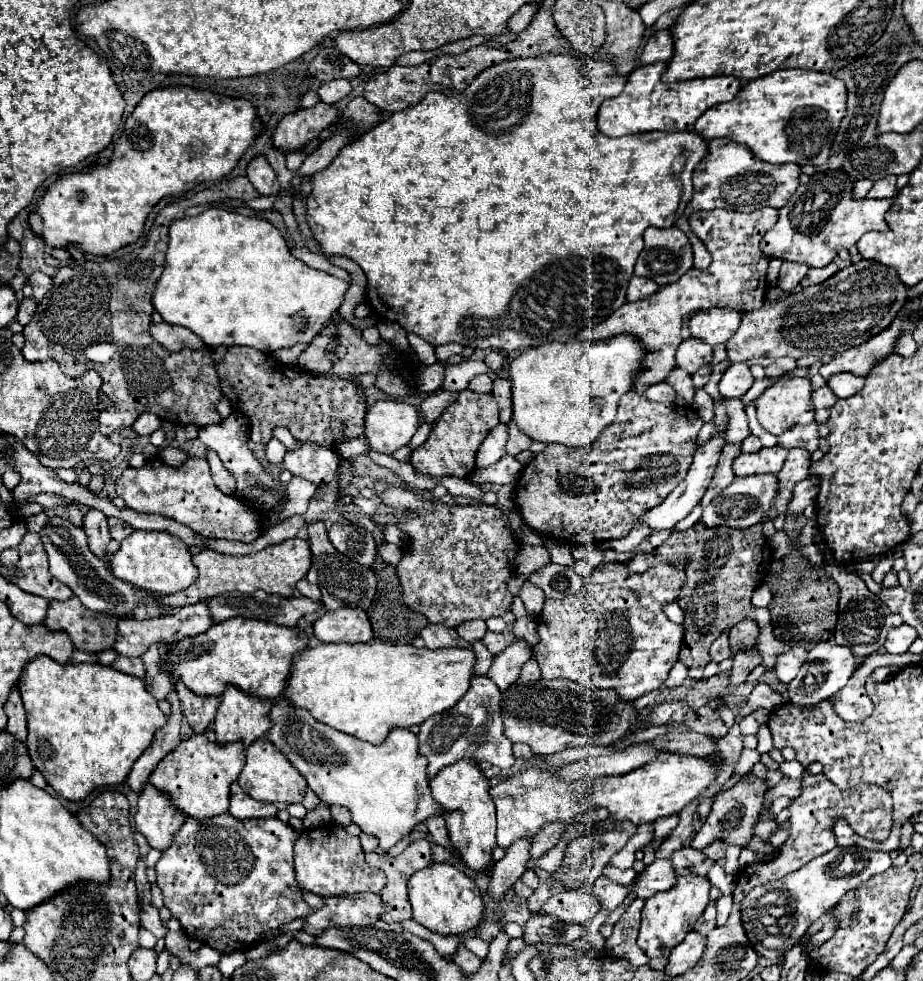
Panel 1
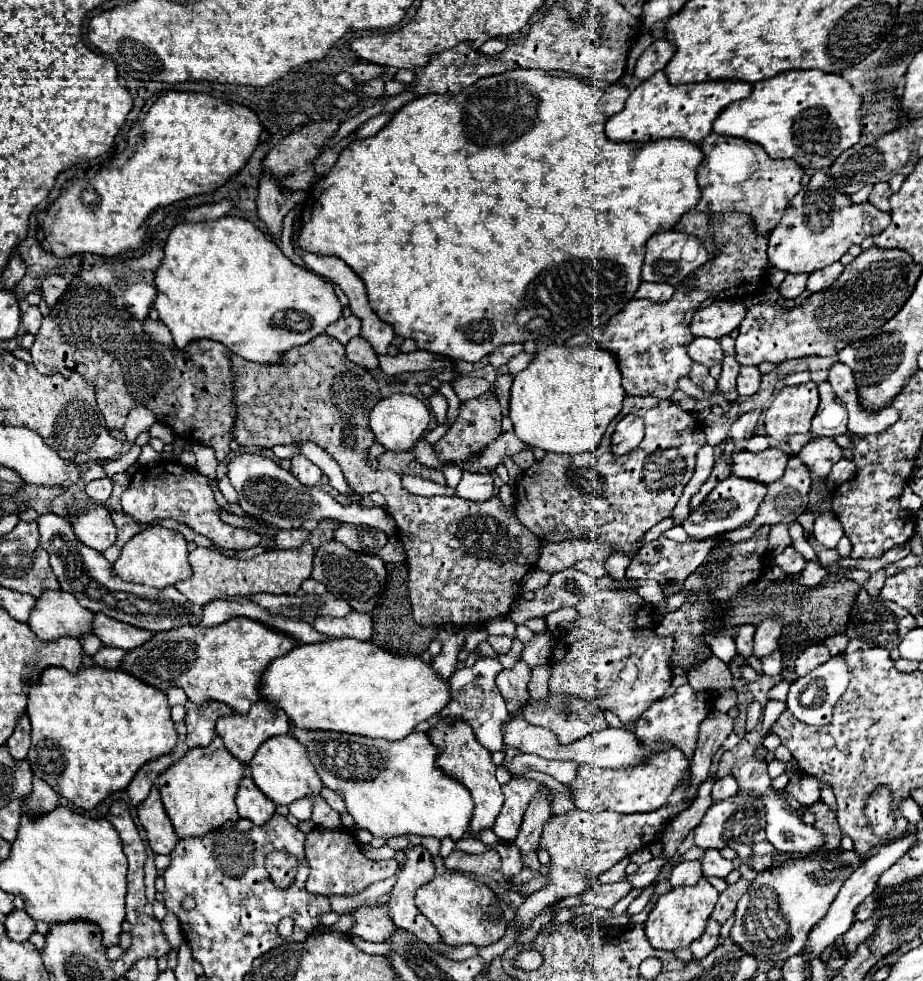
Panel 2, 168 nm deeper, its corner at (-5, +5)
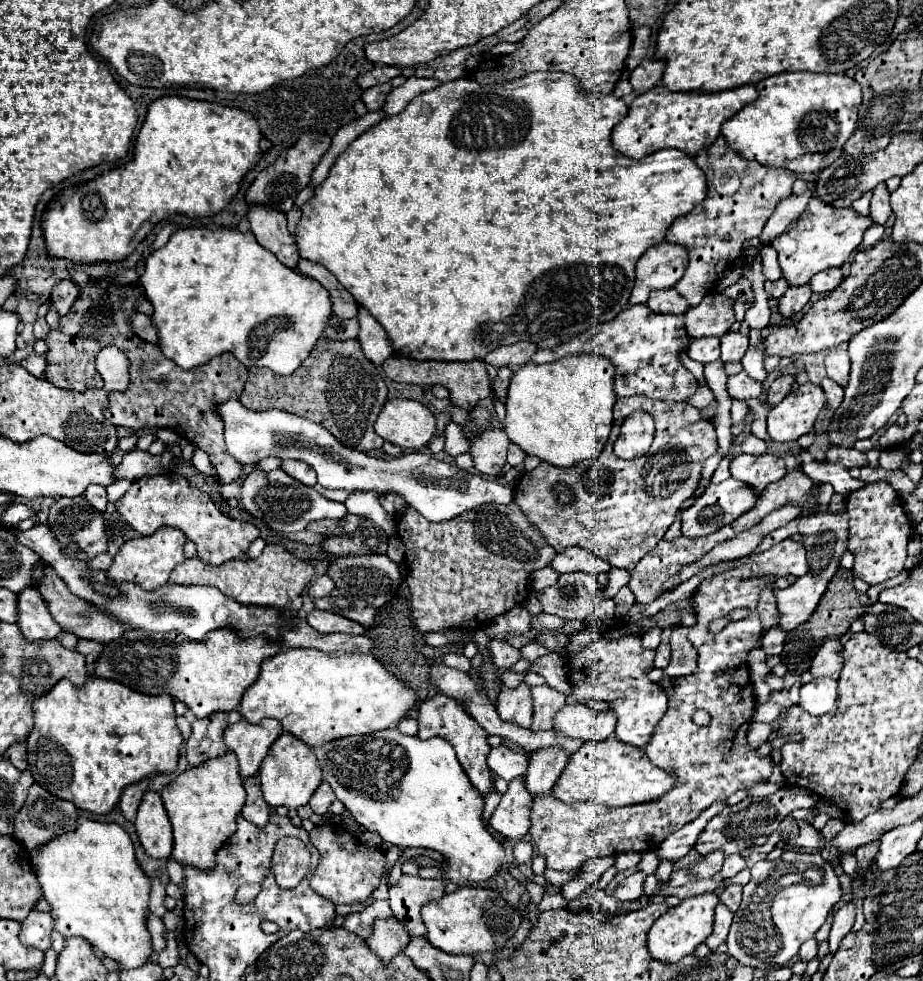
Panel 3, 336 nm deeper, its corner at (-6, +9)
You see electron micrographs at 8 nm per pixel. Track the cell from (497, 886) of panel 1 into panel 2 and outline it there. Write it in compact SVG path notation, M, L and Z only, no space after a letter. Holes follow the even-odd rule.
M537 795L537 799L533 799L533 803L529 803L529 809L525 811L521 831L519 831L517 839L515 839L515 845L519 847L521 855L527 855L529 851L539 849L543 825L549 821L549 817L551 817L549 799Z

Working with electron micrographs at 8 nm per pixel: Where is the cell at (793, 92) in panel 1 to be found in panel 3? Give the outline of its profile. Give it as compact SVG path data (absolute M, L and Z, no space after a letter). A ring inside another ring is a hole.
M782 73L782 75L772 75L768 79L762 79L758 85L758 99L750 105L746 105L740 113L736 113L730 121L726 121L722 125L722 135L724 139L730 143L730 147L742 155L744 159L748 161L758 161L760 165L766 165L766 167L780 167L780 169L788 169L788 171L794 171L794 173L818 173L822 171L824 167L828 167L832 161L836 161L840 157L840 151L844 147L844 143L848 141L848 137L856 131L856 125L858 125L858 107L862 105L862 89L860 85L850 79L848 75L826 75L826 73Z

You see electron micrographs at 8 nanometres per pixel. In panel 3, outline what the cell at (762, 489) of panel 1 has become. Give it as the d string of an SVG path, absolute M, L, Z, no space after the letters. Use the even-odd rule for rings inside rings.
M732 477L722 483L710 483L706 487L706 491L696 499L696 503L682 513L682 535L690 537L690 539L710 535L710 533L718 531L720 527L738 519L742 513L750 511L756 501L758 501L758 497L754 495L754 491L750 491L748 487L742 487L742 483L738 483Z

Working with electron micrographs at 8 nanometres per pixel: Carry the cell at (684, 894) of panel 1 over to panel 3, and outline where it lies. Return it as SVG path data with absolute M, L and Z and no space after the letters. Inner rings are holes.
M702 893L698 897L684 899L678 907L668 909L660 919L654 921L648 931L648 953L652 959L662 963L678 963L682 957L692 955L700 943L708 939L714 925L714 907L718 905L718 897L714 893Z

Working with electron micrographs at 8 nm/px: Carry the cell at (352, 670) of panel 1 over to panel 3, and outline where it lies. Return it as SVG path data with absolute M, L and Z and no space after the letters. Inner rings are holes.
M282 649L278 651L274 657L268 657L266 661L262 661L262 671L256 679L254 685L250 685L250 689L244 691L242 695L242 701L240 701L240 707L238 711L242 713L242 717L248 721L248 723L260 723L264 717L272 717L276 721L280 721L282 729L290 735L294 735L296 739L300 739L302 743L306 743L308 747L322 747L334 739L340 739L340 737L348 737L348 735L370 735L374 731L380 731L380 729L388 729L388 727L396 727L400 723L400 719L408 717L408 711L414 707L414 691L408 691L408 687L404 683L398 683L398 679L394 679L380 663L376 663L376 659L372 655L346 655L346 653L324 653L324 651L318 651L318 649Z

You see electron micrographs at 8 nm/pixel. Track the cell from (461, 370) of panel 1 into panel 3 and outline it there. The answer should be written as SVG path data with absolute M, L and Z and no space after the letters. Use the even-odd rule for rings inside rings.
M632 305L618 319L610 323L602 323L576 335L566 345L556 349L538 349L534 355L534 363L550 363L558 361L568 355L598 355L612 361L614 373L614 393L618 397L632 397L632 395L646 395L650 399L660 401L688 401L690 395L698 389L698 381L688 369L680 363L680 349L688 333L684 329L684 315L658 315L652 313L646 305Z

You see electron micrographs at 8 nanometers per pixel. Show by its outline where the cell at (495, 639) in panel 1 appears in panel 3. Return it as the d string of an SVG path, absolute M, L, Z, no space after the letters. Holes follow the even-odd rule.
M492 639L490 643L490 653L492 653L492 661L502 669L512 667L520 659L520 651L514 651L512 647L506 647L506 643L498 643L496 639Z

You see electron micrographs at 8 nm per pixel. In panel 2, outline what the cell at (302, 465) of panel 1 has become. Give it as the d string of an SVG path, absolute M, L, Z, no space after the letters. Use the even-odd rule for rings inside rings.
M295 455L291 459L291 473L303 483L303 485L309 485L309 487L315 487L319 485L319 481L323 479L323 471L313 465L309 459L301 457L301 455Z

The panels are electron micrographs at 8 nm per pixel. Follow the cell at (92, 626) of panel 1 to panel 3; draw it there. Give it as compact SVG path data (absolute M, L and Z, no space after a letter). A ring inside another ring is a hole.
M26 587L22 593L18 593L16 625L28 641L56 639L56 635L62 633L58 623L54 623L54 619L46 611L46 601L38 595L34 587Z

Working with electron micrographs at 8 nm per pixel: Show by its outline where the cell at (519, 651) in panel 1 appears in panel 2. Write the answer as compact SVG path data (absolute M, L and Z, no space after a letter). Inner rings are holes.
M519 659L513 669L503 669L497 675L497 687L513 715L517 713L517 707L521 707L525 699L529 699L529 693L527 693L529 677L531 677L531 667L523 659Z

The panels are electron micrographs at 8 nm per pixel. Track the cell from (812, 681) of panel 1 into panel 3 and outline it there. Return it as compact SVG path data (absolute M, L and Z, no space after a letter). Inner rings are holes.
M822 677L802 685L800 703L810 715L824 715L836 707L836 679Z

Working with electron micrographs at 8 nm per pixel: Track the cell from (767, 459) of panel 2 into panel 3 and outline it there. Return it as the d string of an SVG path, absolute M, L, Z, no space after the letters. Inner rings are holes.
M772 453L766 455L738 455L730 463L730 473L734 479L748 485L754 493L762 493L766 485L780 481L788 471L782 457L776 457Z

